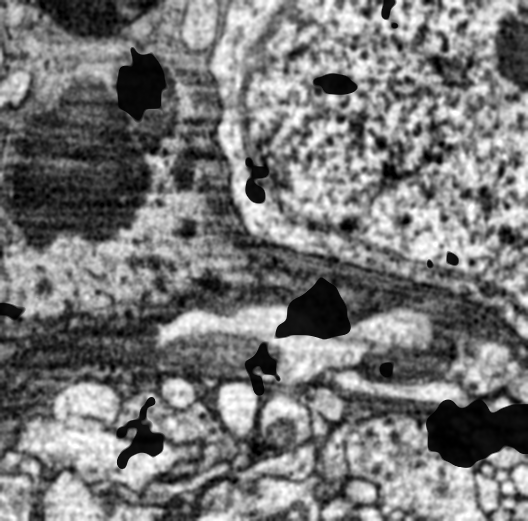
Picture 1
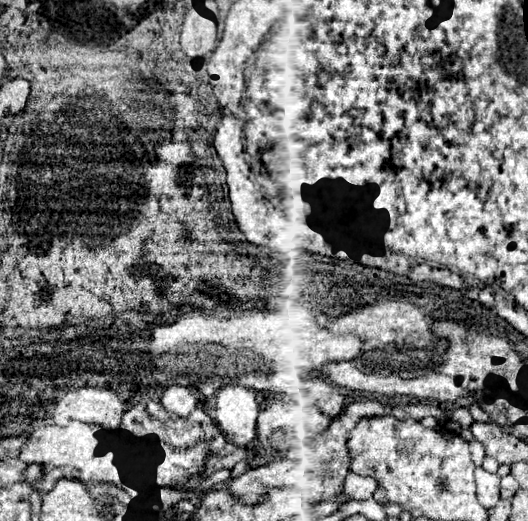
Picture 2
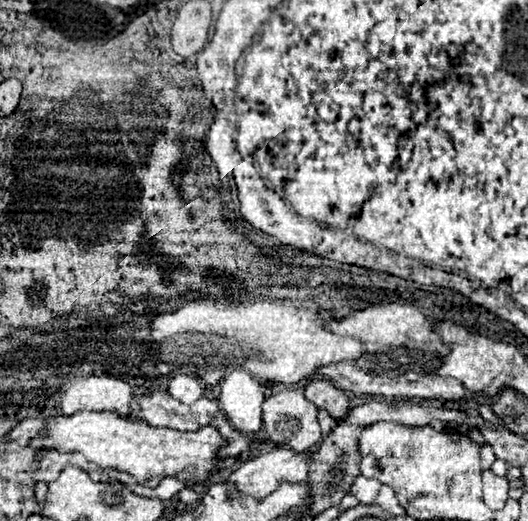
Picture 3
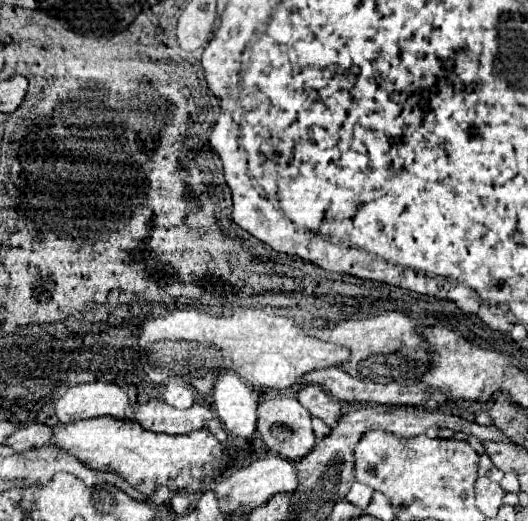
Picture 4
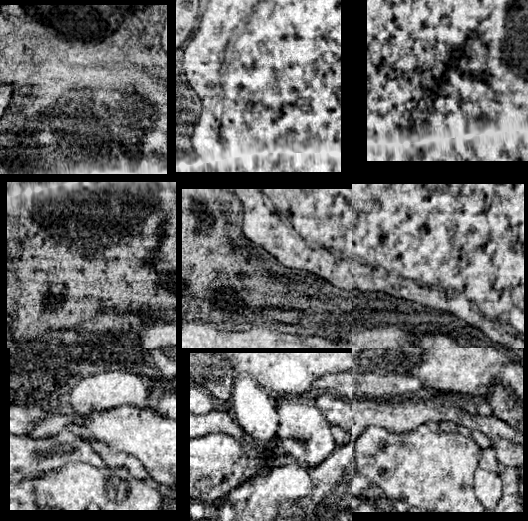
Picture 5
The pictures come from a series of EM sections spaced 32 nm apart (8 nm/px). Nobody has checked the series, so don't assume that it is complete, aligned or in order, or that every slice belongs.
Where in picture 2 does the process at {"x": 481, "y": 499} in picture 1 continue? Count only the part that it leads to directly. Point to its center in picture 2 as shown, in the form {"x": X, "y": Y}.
{"x": 489, "y": 485}

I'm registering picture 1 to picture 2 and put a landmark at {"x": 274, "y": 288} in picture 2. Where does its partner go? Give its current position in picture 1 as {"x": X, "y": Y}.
{"x": 271, "y": 281}

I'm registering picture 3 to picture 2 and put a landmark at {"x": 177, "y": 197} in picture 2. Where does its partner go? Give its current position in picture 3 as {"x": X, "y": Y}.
{"x": 170, "y": 196}

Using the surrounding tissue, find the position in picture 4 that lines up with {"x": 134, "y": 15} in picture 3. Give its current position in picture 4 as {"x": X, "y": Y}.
{"x": 141, "y": 9}

